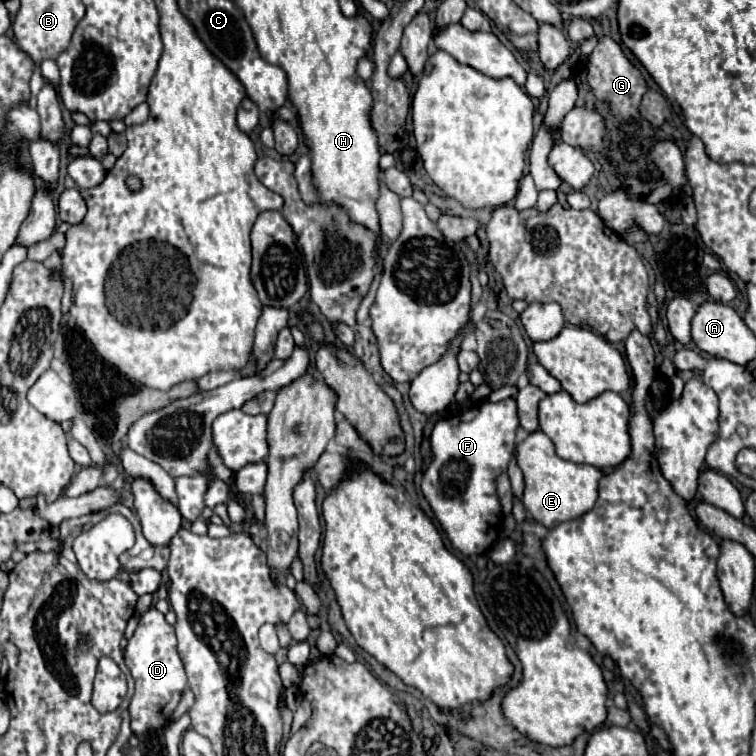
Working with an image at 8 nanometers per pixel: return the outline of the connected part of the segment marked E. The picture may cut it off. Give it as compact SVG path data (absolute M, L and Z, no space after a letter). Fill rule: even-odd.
M533 431L521 443L517 443L515 457L525 477L525 491L521 501L529 517L537 523L551 529L563 521L571 521L585 515L595 505L597 483L603 473L597 467L579 465L557 457L551 439L543 431Z

